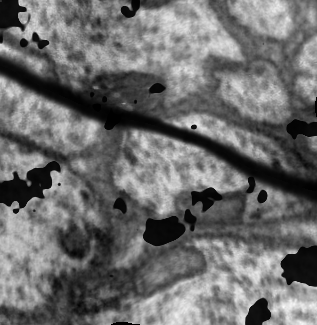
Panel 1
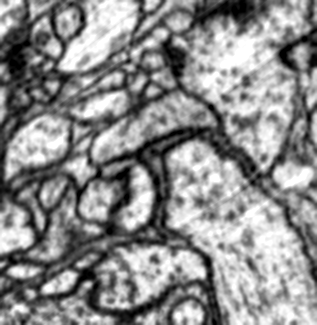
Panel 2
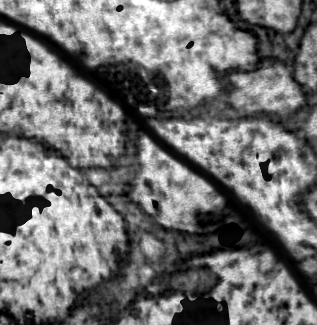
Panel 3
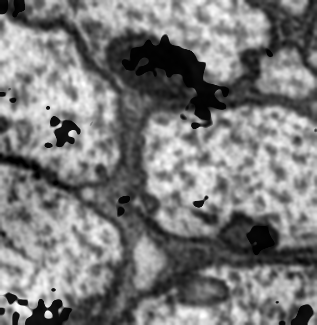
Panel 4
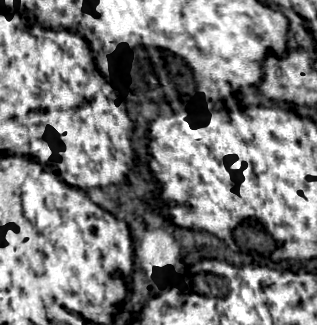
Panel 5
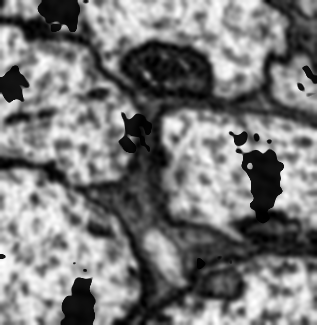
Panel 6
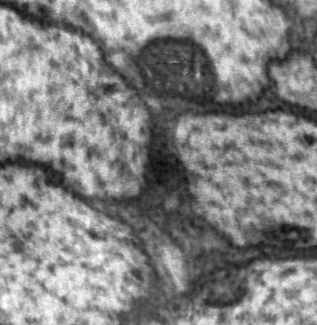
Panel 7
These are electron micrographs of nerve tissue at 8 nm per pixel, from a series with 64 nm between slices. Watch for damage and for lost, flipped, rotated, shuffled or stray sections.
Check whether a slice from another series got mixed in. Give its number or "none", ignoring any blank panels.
2

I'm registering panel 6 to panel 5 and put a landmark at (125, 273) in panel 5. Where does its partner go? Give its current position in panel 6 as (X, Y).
(130, 269)

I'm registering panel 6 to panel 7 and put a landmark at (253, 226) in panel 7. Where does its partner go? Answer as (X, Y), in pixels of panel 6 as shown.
(250, 220)

